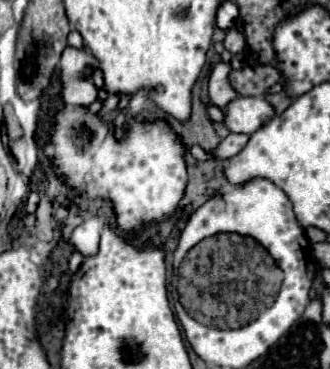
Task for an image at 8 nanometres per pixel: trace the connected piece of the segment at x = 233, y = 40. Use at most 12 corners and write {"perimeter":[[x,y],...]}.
{"perimeter":[[231,28],[223,44],[231,54],[239,54],[245,48],[241,32]]}

